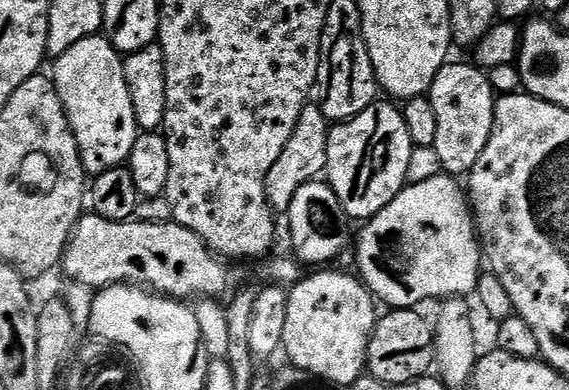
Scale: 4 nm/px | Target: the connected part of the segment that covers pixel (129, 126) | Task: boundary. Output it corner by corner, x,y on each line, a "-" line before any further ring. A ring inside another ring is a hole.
97,33
78,41
78,45
70,45
66,53
55,56
56,68
50,71
50,78
56,85
56,92
68,114
68,123
76,138
80,150
80,160
85,172
95,177
115,167
123,167
129,162
131,150
138,136
134,105
130,101
130,89
124,76
124,61
121,52
112,47
111,41
103,34

